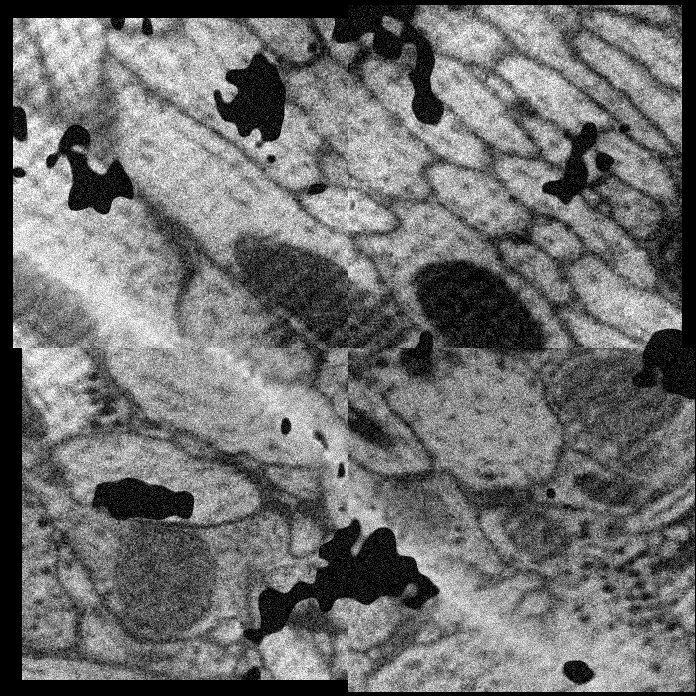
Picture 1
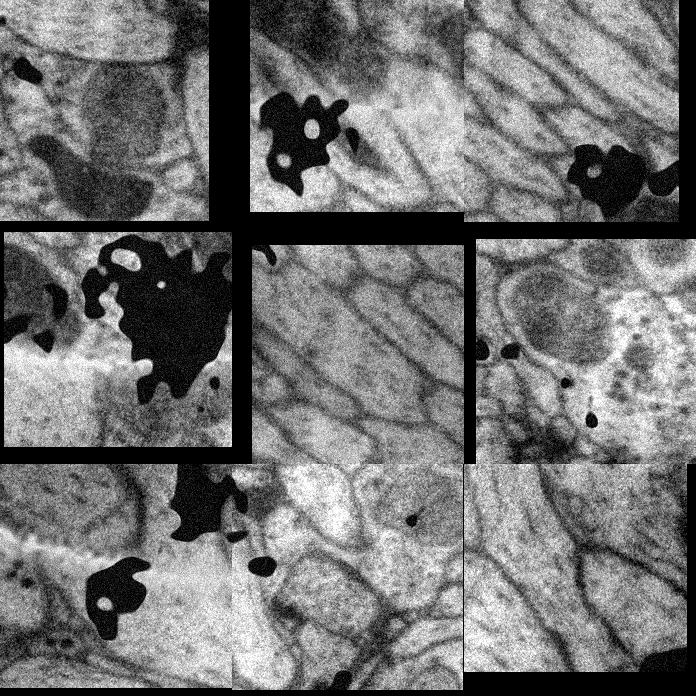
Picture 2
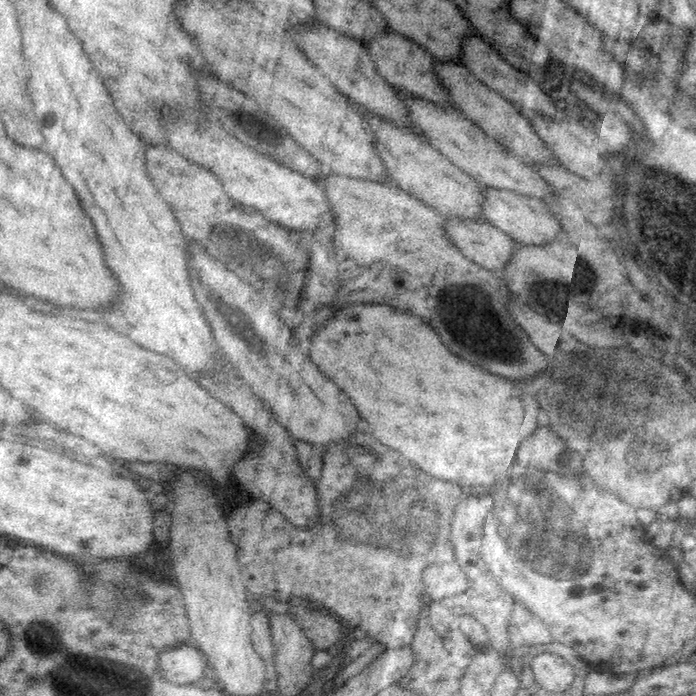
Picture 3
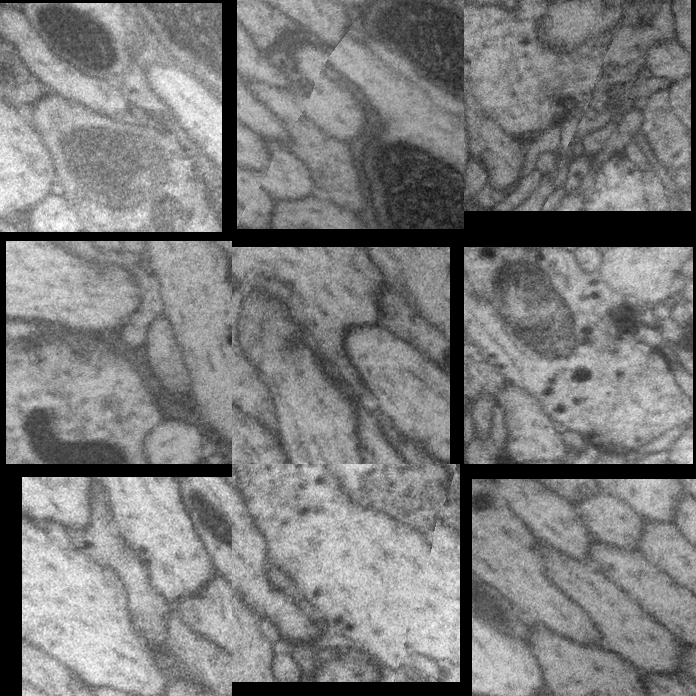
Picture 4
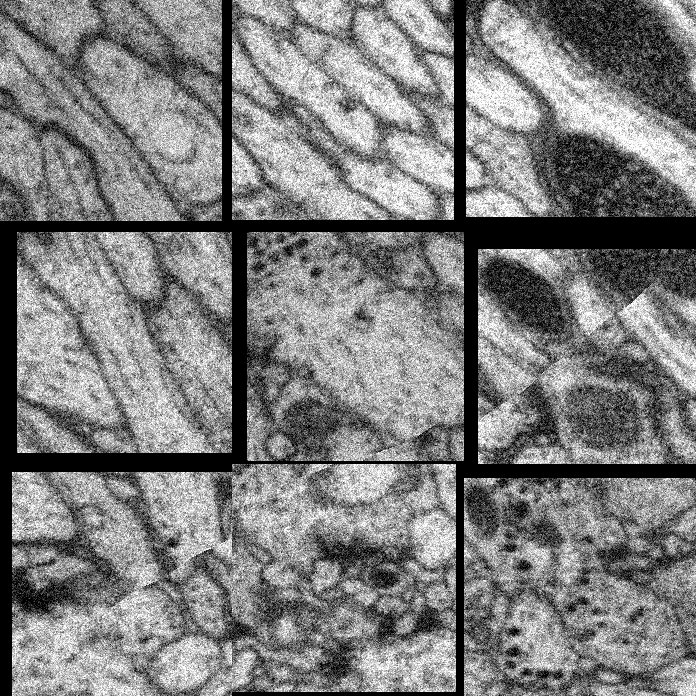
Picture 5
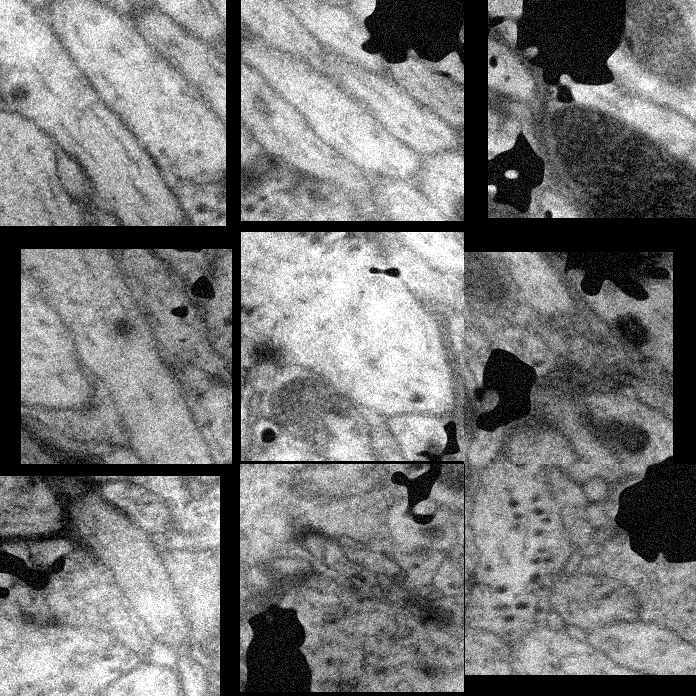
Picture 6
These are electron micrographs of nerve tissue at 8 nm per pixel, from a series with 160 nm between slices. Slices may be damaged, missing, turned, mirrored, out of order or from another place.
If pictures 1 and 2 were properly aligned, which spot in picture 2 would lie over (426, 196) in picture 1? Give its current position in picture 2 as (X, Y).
(456, 440)

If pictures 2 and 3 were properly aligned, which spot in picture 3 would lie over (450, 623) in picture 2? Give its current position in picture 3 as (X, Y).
(437, 642)

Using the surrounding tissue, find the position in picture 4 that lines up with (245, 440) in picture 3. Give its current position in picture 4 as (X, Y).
(239, 657)

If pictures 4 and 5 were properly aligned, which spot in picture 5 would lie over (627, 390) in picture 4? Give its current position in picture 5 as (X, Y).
(641, 624)

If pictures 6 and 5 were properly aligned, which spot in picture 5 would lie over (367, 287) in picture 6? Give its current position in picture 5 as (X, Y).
(370, 304)

